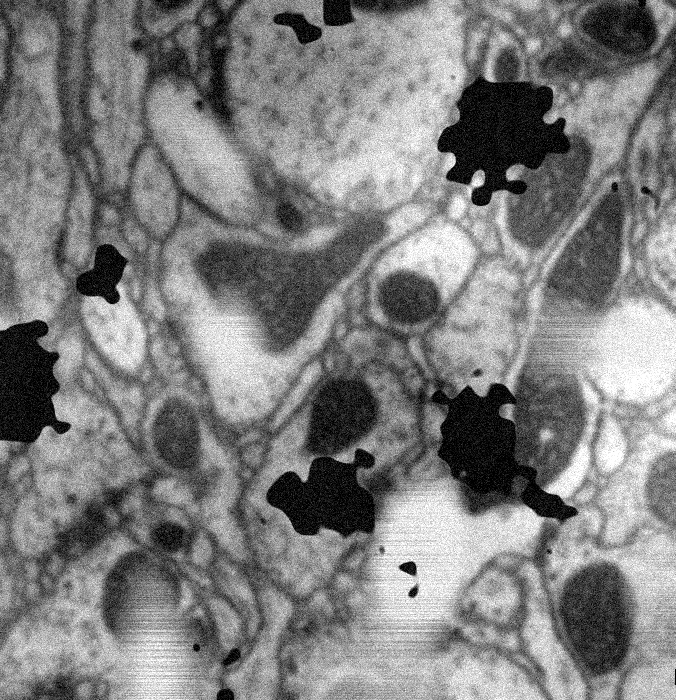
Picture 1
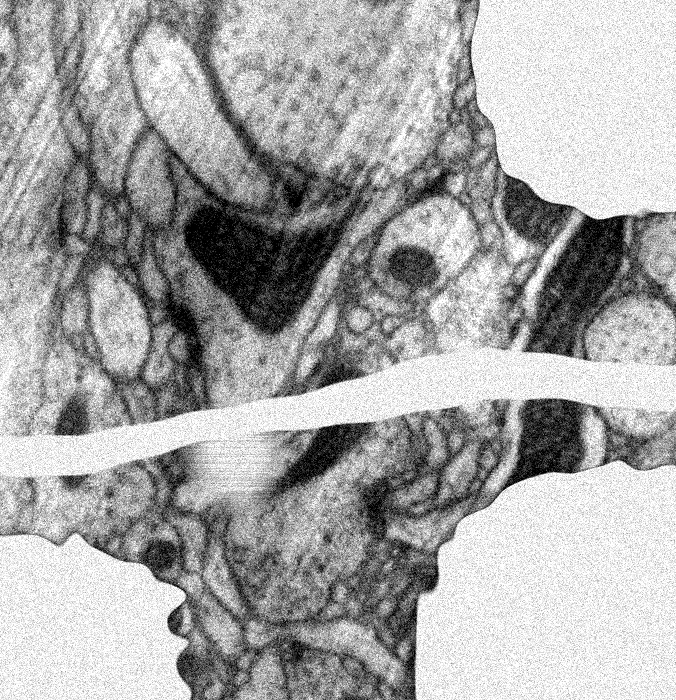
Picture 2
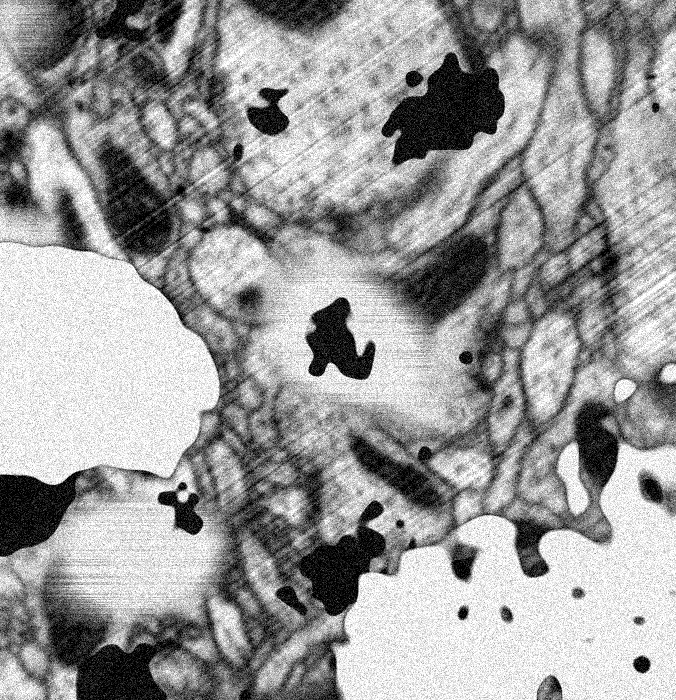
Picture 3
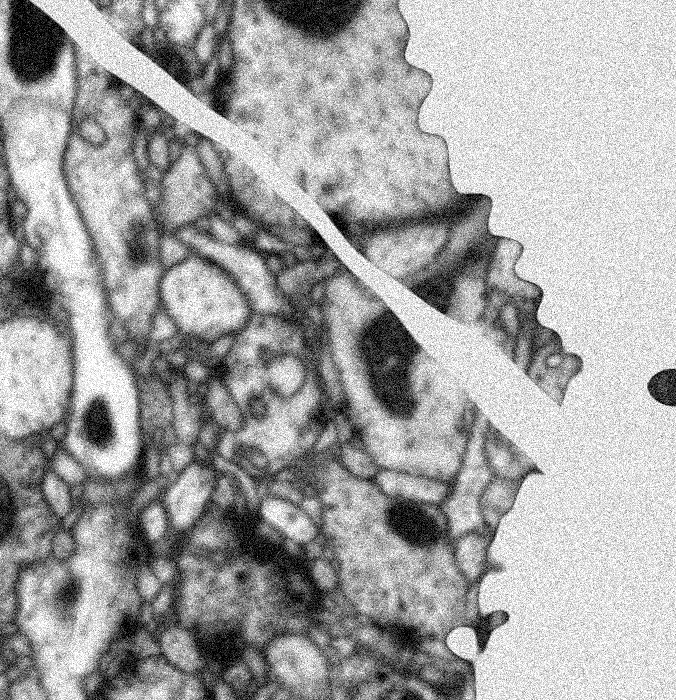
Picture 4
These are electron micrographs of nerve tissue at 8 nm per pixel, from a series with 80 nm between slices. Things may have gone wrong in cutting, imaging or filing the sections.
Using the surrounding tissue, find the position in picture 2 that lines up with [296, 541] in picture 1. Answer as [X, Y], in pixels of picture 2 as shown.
[298, 556]

